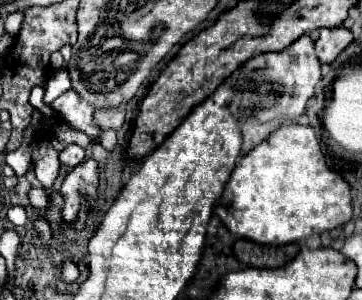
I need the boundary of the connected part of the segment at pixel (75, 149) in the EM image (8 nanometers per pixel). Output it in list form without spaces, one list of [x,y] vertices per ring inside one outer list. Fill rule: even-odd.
[[[67,146],[59,154],[59,160],[61,160],[61,164],[65,164],[69,168],[75,168],[75,166],[79,166],[85,160],[85,150],[79,148],[79,146]]]

